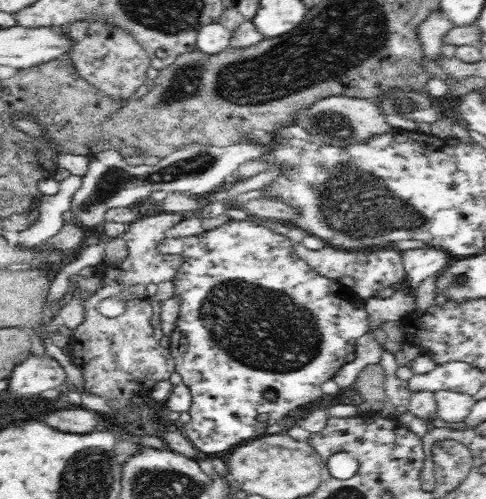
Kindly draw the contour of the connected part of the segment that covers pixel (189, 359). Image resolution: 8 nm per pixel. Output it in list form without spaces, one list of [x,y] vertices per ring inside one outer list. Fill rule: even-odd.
[[[228,220],[224,225],[212,230],[206,230],[196,237],[173,237],[164,239],[158,247],[165,254],[176,254],[182,258],[178,273],[172,282],[175,293],[182,296],[178,319],[174,331],[170,335],[170,351],[176,360],[175,371],[179,373],[182,381],[192,392],[192,406],[189,410],[191,421],[183,426],[187,439],[208,456],[228,451],[248,440],[261,437],[270,425],[292,414],[298,408],[304,407],[323,395],[320,385],[328,379],[333,379],[334,374],[346,363],[348,353],[355,351],[356,341],[368,333],[368,312],[366,302],[355,292],[355,288],[346,286],[334,278],[324,277],[318,273],[304,258],[294,251],[287,236],[278,234],[268,227],[259,225],[255,221]],[[264,391],[276,393],[274,401],[264,398]]]

